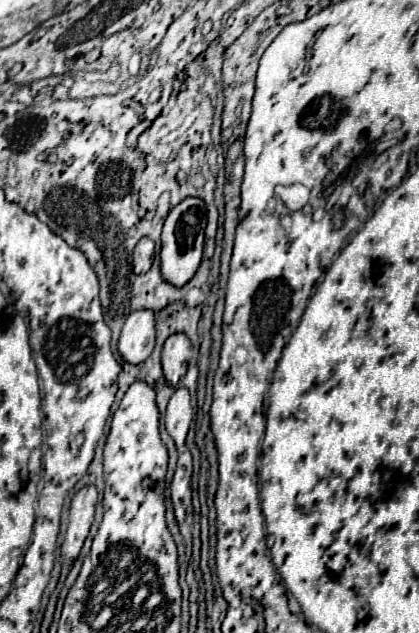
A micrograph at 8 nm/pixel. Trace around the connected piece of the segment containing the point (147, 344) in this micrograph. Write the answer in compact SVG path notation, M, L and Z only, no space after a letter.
M136 310L132 312L122 328L118 350L130 364L144 362L154 348L154 312Z

